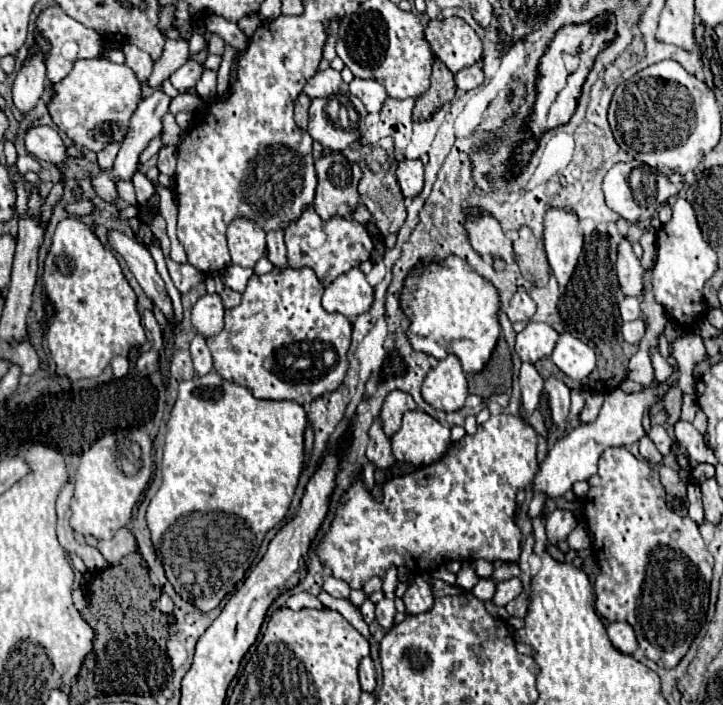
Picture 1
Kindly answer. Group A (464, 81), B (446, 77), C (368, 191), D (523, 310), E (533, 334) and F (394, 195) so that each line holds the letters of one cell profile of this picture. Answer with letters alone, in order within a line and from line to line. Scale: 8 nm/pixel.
A
B
C F
D
E

